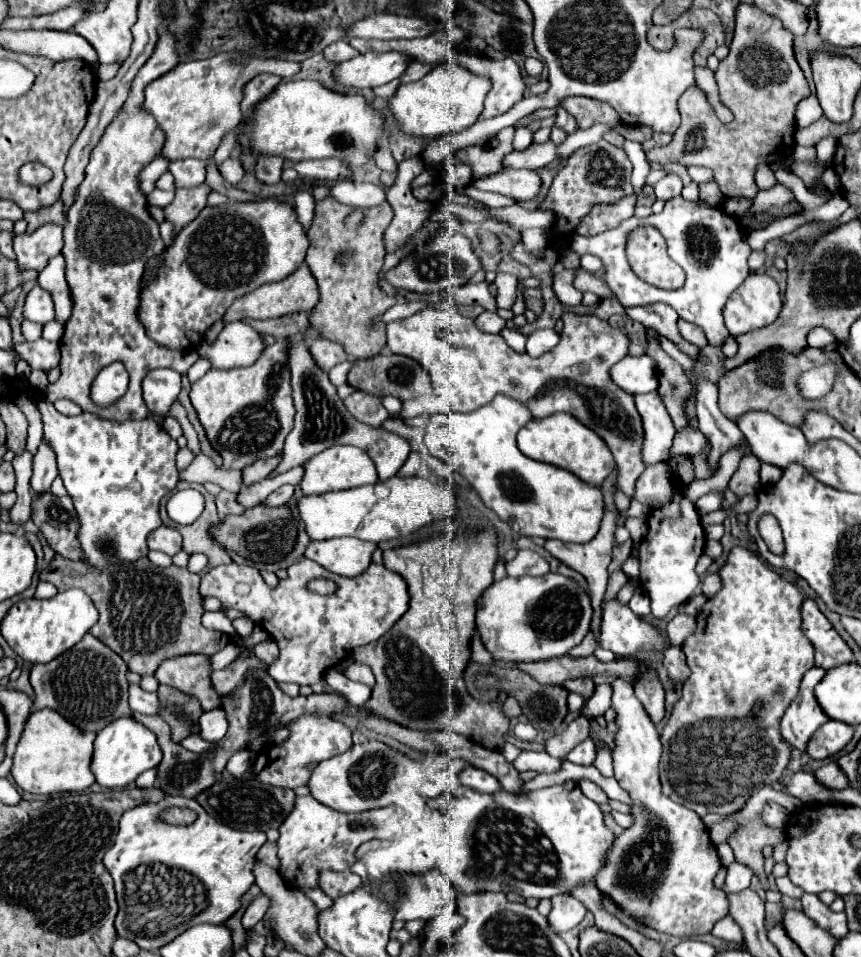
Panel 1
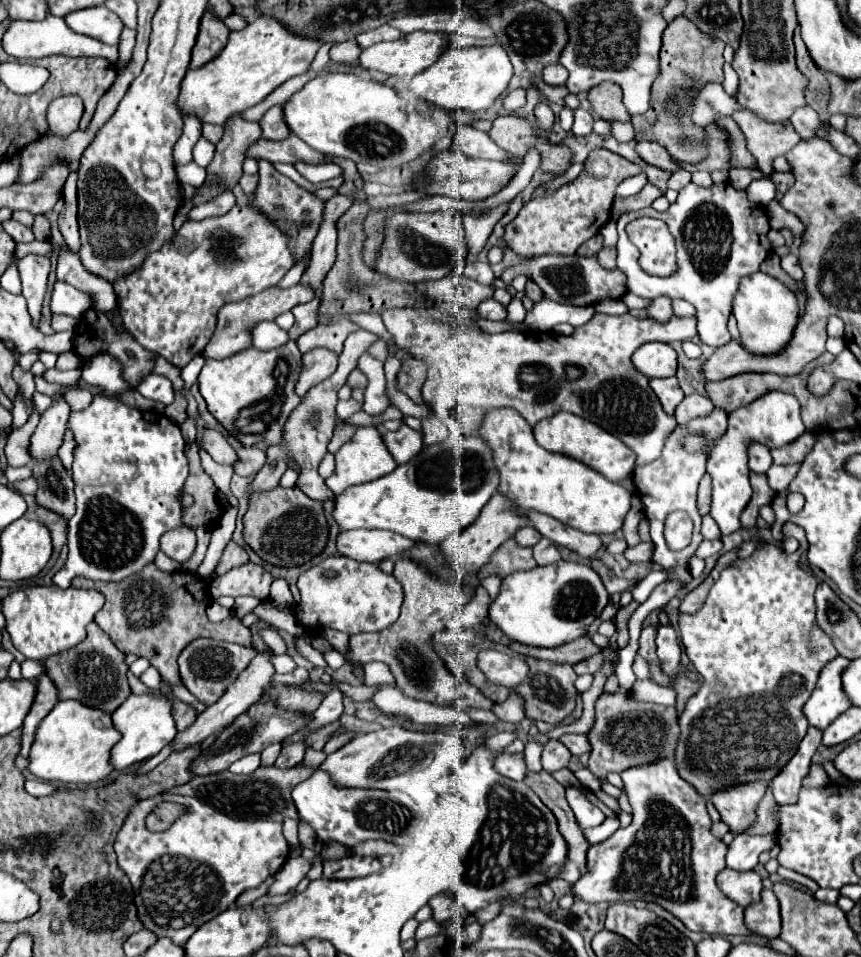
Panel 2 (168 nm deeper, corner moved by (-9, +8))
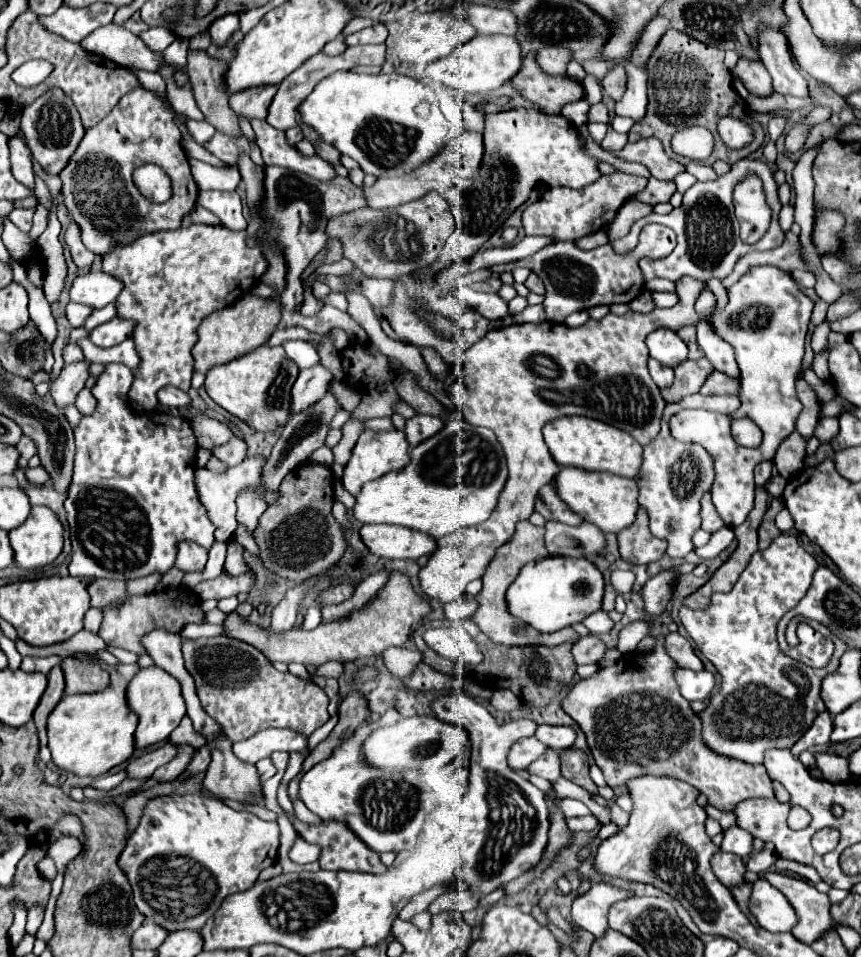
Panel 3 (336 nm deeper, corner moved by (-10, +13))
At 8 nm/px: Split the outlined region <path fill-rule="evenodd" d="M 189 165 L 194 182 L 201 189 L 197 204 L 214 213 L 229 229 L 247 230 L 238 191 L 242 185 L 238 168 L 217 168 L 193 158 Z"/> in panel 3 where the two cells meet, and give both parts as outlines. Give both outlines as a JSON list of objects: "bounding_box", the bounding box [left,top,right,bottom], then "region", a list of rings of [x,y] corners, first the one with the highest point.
[{"bounding_box":[189,158,242,191],"region":[[[193,158],[189,160],[189,165],[198,189],[233,191],[242,185],[237,167],[217,168]]]},{"bounding_box":[197,190,247,230],"region":[[[200,190],[197,204],[214,213],[226,227],[247,230],[247,219],[243,217],[240,191]]]}]

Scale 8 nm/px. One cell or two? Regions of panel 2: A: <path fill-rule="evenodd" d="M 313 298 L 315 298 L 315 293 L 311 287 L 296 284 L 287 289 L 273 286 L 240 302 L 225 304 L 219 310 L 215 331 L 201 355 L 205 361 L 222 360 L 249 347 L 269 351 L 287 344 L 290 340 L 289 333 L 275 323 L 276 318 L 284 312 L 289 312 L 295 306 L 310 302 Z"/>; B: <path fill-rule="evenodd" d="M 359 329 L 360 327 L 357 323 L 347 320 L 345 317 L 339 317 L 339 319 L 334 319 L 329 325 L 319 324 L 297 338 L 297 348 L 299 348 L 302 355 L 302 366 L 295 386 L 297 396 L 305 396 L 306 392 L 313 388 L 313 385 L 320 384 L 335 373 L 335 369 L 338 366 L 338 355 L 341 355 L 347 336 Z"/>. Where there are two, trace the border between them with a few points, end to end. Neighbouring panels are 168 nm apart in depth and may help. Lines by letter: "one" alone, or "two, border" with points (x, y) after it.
A: two, border (274, 321), (261, 321), (252, 328), (249, 333), (252, 346)
B: two, border (302, 355), (314, 347), (324, 347), (334, 351), (337, 355)

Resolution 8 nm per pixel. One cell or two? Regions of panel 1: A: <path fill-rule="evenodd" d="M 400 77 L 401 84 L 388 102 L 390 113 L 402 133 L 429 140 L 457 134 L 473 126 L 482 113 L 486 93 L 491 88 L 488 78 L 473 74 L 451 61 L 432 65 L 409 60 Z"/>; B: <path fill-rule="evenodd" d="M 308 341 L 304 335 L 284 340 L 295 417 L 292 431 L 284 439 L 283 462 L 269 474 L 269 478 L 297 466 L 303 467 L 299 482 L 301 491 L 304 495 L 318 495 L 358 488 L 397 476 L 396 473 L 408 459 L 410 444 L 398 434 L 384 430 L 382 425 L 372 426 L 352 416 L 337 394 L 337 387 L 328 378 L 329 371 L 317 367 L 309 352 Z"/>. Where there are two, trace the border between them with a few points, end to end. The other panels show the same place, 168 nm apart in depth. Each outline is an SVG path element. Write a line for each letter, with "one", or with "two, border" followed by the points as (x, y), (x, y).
A: two, border (435, 65), (422, 77), (414, 81), (401, 83)
B: two, border (303, 466), (313, 455), (330, 446), (349, 444), (359, 447), (372, 460), (379, 480)

